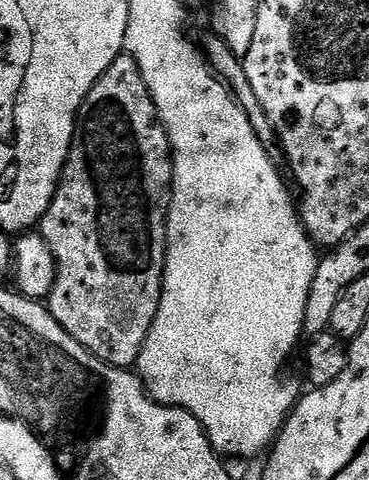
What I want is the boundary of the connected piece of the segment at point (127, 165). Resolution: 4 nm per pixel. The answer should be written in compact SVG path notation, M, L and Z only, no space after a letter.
M125 53L116 57L112 65L96 81L96 85L88 93L88 97L78 110L78 121L74 129L74 140L70 146L70 155L62 170L62 180L58 182L56 193L52 197L52 205L48 213L44 213L40 224L40 234L52 249L52 257L58 272L54 278L54 288L48 300L52 317L73 339L80 341L84 349L88 349L100 361L113 367L133 368L137 364L144 341L156 321L158 306L162 300L162 278L166 272L166 217L170 213L170 192L174 186L174 153L170 149L170 138L158 115L156 105L148 93L148 85L144 85L144 77L140 73L140 65L131 55Z

